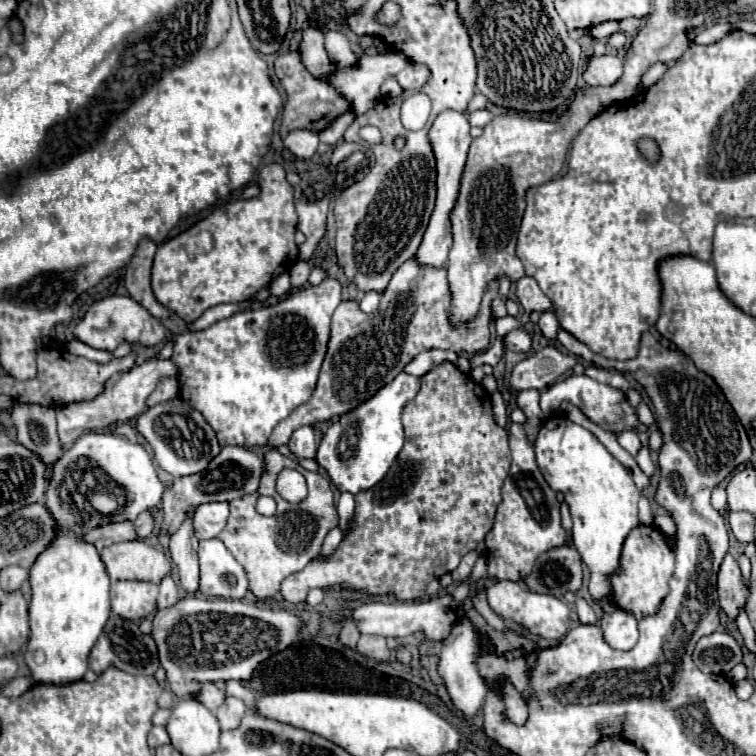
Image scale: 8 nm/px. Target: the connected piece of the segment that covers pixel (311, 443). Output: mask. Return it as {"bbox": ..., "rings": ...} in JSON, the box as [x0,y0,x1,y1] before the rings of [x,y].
{"bbox":[288,425,316,459],"rings":[[[310,425],[298,427],[290,441],[288,441],[290,453],[294,453],[298,459],[314,459],[316,457],[316,435]]]}

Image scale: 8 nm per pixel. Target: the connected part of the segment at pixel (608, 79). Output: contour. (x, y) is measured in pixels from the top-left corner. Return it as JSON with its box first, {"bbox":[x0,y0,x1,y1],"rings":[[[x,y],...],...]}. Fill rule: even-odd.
{"bbox":[582,55,622,85],"rings":[[[592,55],[588,59],[588,67],[582,71],[586,85],[612,85],[622,75],[622,61],[616,55]]]}

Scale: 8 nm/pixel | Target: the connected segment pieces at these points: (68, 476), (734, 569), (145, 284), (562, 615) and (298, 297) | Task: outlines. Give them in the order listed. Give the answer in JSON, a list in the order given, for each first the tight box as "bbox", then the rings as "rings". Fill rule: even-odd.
[{"bbox":[26,433,164,683],"rings":[[[86,433],[74,441],[70,449],[54,463],[52,477],[46,487],[46,509],[54,519],[54,539],[46,545],[46,549],[38,555],[34,565],[30,567],[30,587],[32,587],[32,601],[30,601],[30,629],[32,637],[26,651],[26,663],[32,671],[32,679],[36,683],[74,683],[84,677],[88,669],[88,653],[94,647],[100,631],[104,629],[108,615],[110,615],[110,575],[100,559],[100,551],[90,545],[84,535],[90,529],[112,521],[134,521],[142,511],[156,507],[164,493],[164,483],[158,479],[154,461],[148,449],[140,443],[130,443],[122,435],[116,433]],[[94,495],[110,495],[116,501],[114,511],[100,513],[92,505]]]},{"bbox":[718,555,750,619],"rings":[[[726,555],[718,571],[718,599],[720,607],[730,619],[736,619],[736,615],[744,609],[748,593],[750,591],[742,585],[742,573],[736,559],[732,555]]]},{"bbox":[124,239,170,319],"rings":[[[142,239],[134,259],[126,267],[124,285],[126,285],[126,289],[134,301],[138,301],[154,317],[166,319],[170,315],[170,311],[156,301],[152,287],[150,287],[150,269],[152,269],[154,253],[156,253],[156,243],[152,243],[150,239]]]},{"bbox":[486,580,570,641],"rings":[[[509,580],[498,581],[496,585],[488,587],[486,593],[488,593],[488,603],[490,603],[494,613],[522,625],[532,635],[538,635],[538,637],[548,639],[548,641],[560,641],[560,637],[564,637],[570,630],[570,619],[568,619],[566,603],[552,597],[552,595],[534,593],[524,585],[521,586],[518,582]]]},{"bbox":[172,279,342,447],"rings":[[[324,279],[320,285],[316,287],[306,287],[298,293],[292,293],[290,297],[286,297],[284,301],[272,305],[272,307],[260,307],[260,309],[246,309],[242,313],[236,313],[228,319],[222,319],[214,325],[210,325],[204,331],[184,331],[172,337],[174,341],[174,355],[172,359],[176,359],[176,363],[180,363],[180,397],[184,401],[190,403],[190,407],[196,407],[204,419],[212,425],[212,429],[216,431],[220,445],[240,445],[240,447],[264,447],[268,441],[268,435],[272,433],[272,429],[276,427],[276,423],[280,423],[280,419],[286,419],[290,415],[292,409],[296,409],[300,403],[308,401],[308,397],[312,395],[314,387],[316,387],[316,379],[318,379],[318,371],[320,365],[324,361],[324,351],[326,351],[326,343],[328,343],[328,331],[330,331],[330,319],[334,309],[340,305],[342,301],[342,287],[338,279]]]}]

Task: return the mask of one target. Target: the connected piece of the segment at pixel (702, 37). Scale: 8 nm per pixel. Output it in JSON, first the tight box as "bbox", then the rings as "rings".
{"bbox":[696,23,736,45],"rings":[[[716,23],[716,25],[712,25],[712,27],[708,27],[708,29],[704,29],[702,33],[698,33],[696,35],[696,43],[700,43],[700,45],[708,45],[708,43],[716,43],[716,41],[720,41],[724,35],[728,35],[730,31],[734,31],[736,27],[732,25],[732,23]]]}

